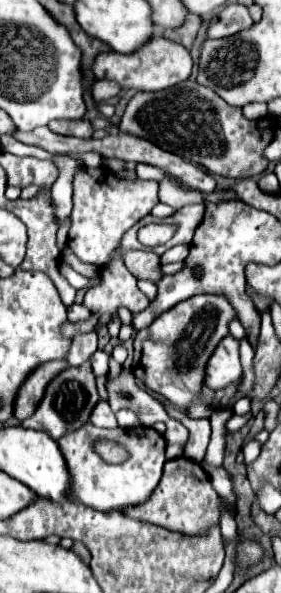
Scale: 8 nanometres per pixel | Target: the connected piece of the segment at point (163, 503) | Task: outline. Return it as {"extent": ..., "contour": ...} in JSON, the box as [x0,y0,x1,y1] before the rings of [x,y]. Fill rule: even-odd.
{"extent":[123,457,223,537],"contour":[[[177,457],[165,463],[159,491],[155,491],[155,495],[147,503],[143,503],[143,507],[131,507],[131,511],[123,511],[123,513],[165,527],[169,531],[199,537],[199,535],[207,535],[211,527],[219,525],[221,507],[223,507],[223,499],[213,489],[211,479],[207,471],[201,467],[201,463],[191,461],[187,457]]]}

